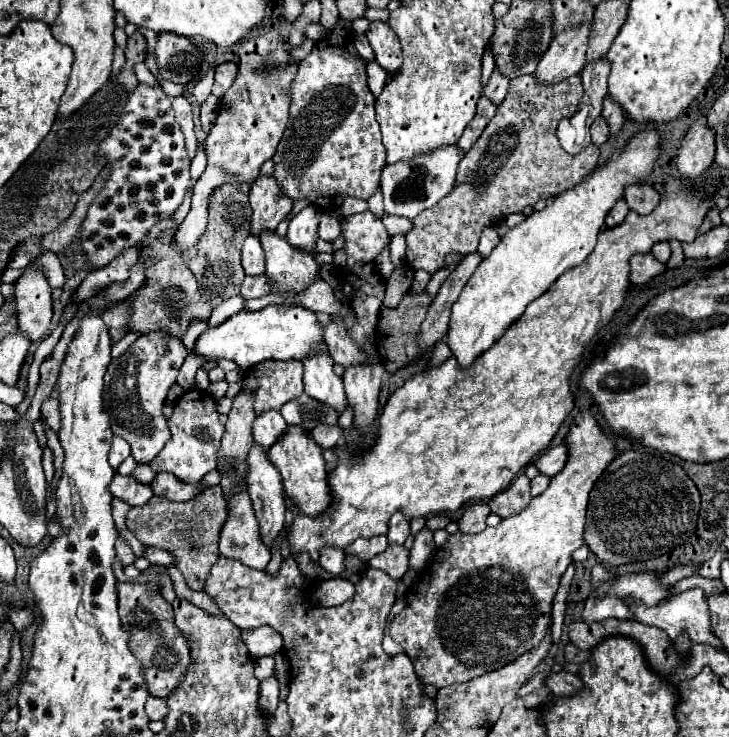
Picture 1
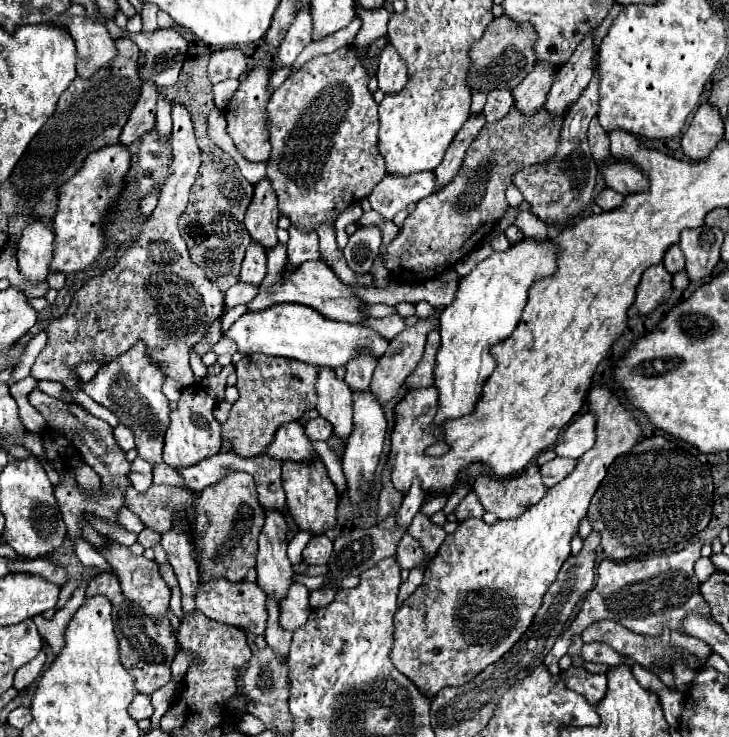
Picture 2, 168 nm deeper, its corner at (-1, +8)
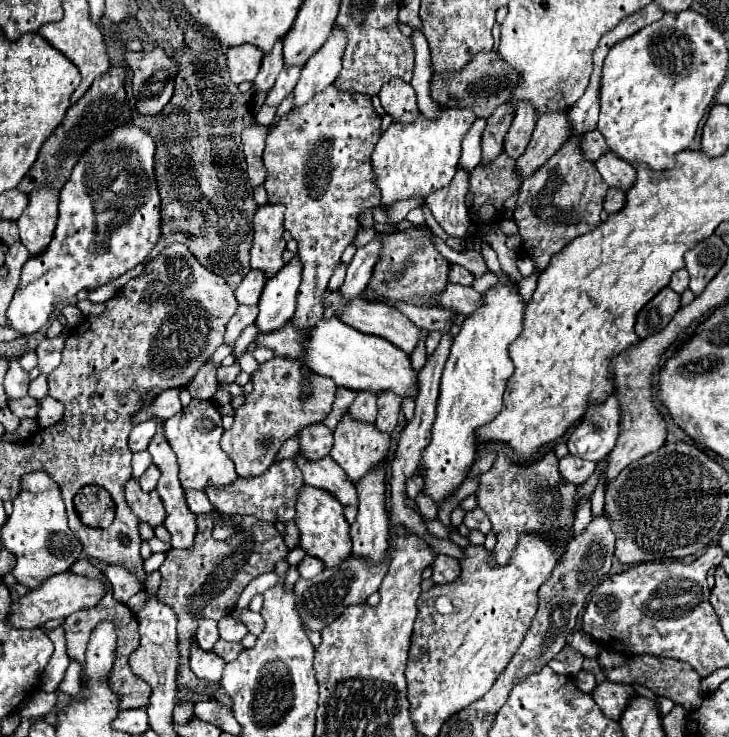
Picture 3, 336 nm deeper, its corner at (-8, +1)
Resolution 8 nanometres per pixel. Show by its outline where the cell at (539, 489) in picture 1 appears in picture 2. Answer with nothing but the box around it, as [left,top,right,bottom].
[540,456,576,488]

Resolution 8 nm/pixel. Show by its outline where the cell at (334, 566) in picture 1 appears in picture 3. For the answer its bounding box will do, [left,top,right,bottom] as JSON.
[299,557,323,579]

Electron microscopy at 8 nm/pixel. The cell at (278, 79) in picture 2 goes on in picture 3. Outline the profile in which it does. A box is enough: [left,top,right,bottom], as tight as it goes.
[255,105,277,125]

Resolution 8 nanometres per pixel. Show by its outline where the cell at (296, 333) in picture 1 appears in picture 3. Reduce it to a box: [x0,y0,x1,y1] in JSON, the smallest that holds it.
[255,319,417,397]

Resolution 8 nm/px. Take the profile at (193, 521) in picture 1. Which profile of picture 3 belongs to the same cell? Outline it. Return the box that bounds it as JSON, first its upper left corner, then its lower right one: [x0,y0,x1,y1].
[125,479,165,527]

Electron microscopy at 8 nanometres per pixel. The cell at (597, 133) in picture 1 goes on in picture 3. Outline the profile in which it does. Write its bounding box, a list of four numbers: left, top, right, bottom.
[583,129,611,161]

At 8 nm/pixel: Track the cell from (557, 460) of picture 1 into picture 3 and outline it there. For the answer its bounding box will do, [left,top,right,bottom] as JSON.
[567,395,619,461]

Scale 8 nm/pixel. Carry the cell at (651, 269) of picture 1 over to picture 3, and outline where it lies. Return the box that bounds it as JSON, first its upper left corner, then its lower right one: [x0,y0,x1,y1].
[635,287,681,339]

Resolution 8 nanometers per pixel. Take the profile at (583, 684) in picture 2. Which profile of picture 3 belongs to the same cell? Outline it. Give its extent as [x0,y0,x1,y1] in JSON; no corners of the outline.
[593,681,635,721]

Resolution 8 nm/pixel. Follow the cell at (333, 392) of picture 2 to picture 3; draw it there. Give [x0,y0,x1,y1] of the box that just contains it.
[331,415,389,483]

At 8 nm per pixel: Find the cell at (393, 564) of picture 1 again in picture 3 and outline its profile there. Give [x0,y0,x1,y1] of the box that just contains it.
[431,555,459,583]

